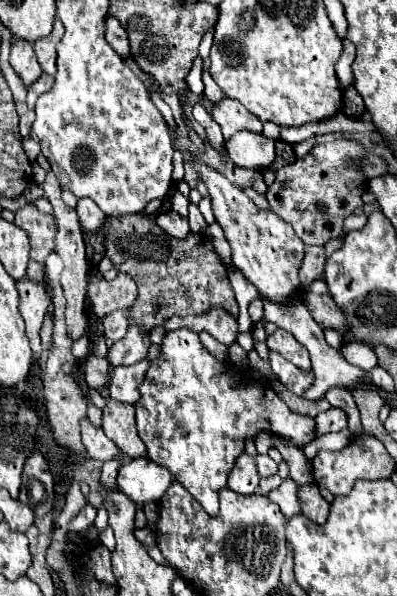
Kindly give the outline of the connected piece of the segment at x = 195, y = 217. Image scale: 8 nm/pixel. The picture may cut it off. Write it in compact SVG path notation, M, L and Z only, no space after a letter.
M190 203L190 213L188 213L188 219L190 219L190 229L194 231L194 233L204 233L206 231L206 221L204 221L204 217L202 217L202 213L198 211L198 205L194 205L194 203Z

